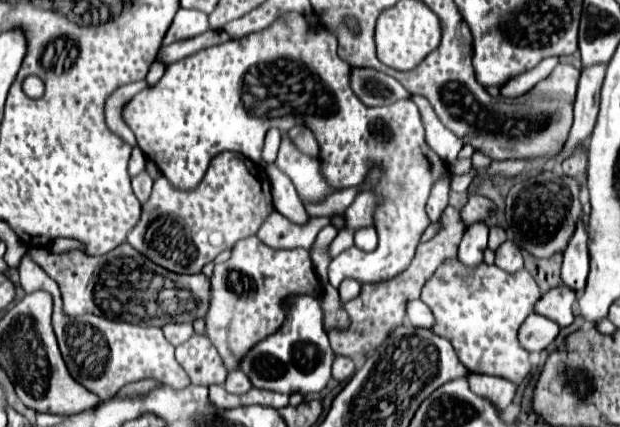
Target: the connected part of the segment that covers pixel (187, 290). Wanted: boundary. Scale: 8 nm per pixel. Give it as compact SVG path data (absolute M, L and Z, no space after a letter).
M121 243L99 257L87 257L83 251L53 253L45 247L31 247L27 255L37 265L45 267L45 273L59 285L65 313L73 317L93 313L113 321L163 327L167 323L193 323L195 319L203 319L209 311L209 277L203 273L175 275L165 271L151 259L145 259L137 249L129 247L129 243Z

